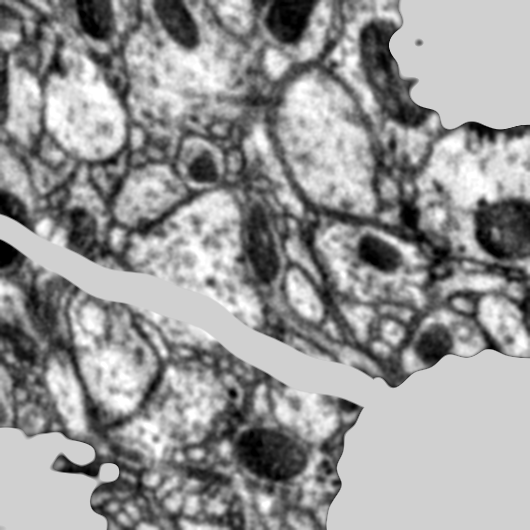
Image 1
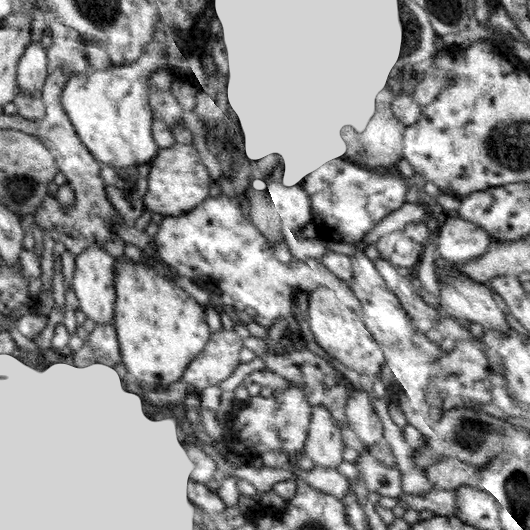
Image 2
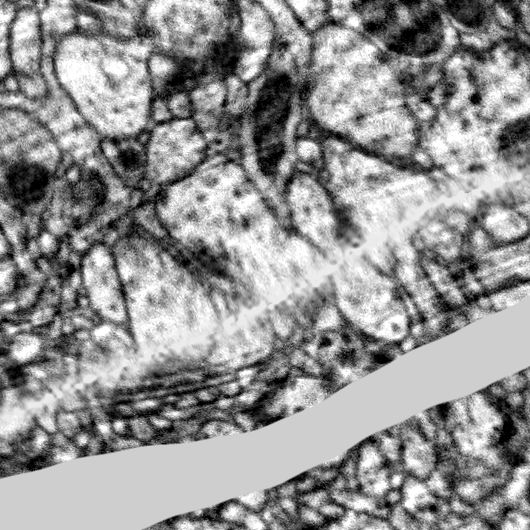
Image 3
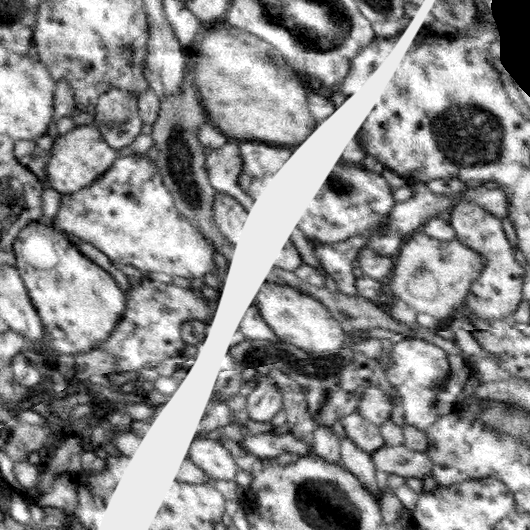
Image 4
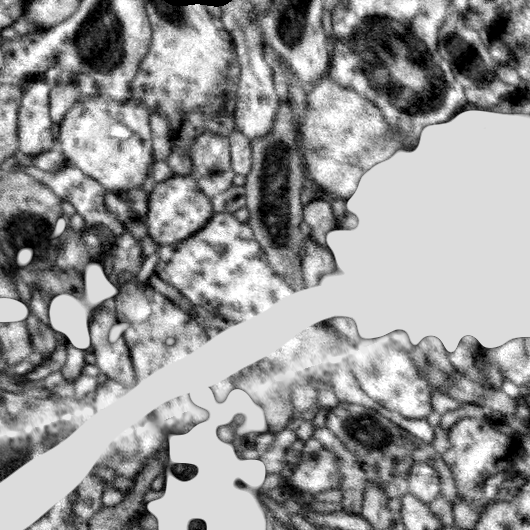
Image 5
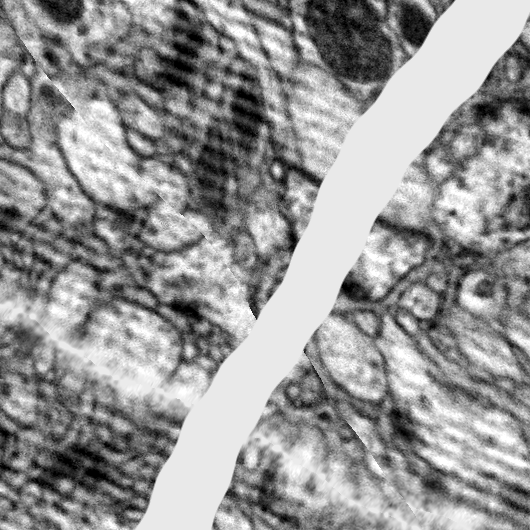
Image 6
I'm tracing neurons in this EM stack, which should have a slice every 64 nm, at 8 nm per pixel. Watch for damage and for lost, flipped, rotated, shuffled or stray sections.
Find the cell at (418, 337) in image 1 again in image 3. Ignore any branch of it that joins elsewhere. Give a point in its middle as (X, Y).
(496, 266)

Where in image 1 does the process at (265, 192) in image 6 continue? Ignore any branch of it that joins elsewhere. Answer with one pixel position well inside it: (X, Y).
(302, 294)

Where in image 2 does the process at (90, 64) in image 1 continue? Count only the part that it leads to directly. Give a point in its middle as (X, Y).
(109, 110)

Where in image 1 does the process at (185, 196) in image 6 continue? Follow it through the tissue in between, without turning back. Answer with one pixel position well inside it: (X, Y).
(147, 194)

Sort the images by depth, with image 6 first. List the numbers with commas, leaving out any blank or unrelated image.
6, 2, 3, 5, 4, 1

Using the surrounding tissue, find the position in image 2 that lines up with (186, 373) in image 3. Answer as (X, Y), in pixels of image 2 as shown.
(155, 393)

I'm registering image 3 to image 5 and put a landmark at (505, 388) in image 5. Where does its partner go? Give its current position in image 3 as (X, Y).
(479, 305)

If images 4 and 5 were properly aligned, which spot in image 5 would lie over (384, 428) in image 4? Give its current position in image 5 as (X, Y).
(434, 509)

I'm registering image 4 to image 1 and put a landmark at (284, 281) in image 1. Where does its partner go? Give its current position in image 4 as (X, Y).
(216, 215)

